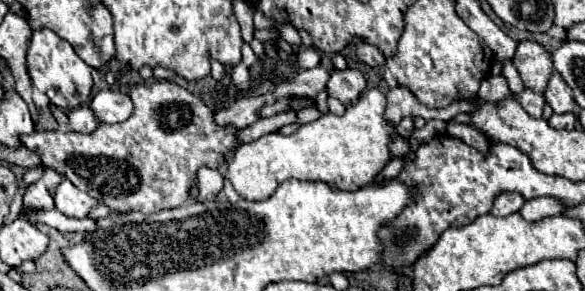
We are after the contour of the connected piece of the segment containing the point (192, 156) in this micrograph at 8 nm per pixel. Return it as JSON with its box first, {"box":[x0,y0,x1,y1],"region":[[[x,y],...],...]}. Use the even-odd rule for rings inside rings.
{"box":[22,80,240,214],"region":[[[154,80],[150,84],[130,84],[128,96],[132,98],[134,112],[120,124],[98,126],[92,134],[34,130],[22,136],[22,142],[42,158],[44,166],[66,174],[74,186],[112,210],[140,210],[150,214],[164,208],[178,208],[190,198],[190,188],[196,184],[196,170],[200,166],[220,168],[226,162],[226,154],[238,148],[240,128],[216,124],[214,110],[176,82]],[[168,108],[174,118],[174,130],[168,130],[164,122]]]}

